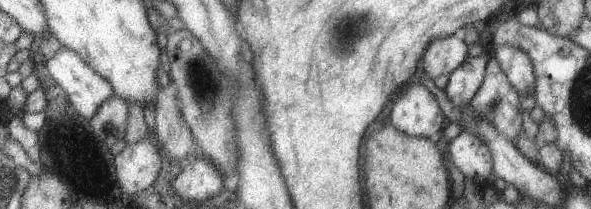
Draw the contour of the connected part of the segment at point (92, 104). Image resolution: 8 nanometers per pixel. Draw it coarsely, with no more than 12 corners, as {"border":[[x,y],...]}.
{"border":[[68,48],[44,65],[87,120],[113,95],[107,80]]}

